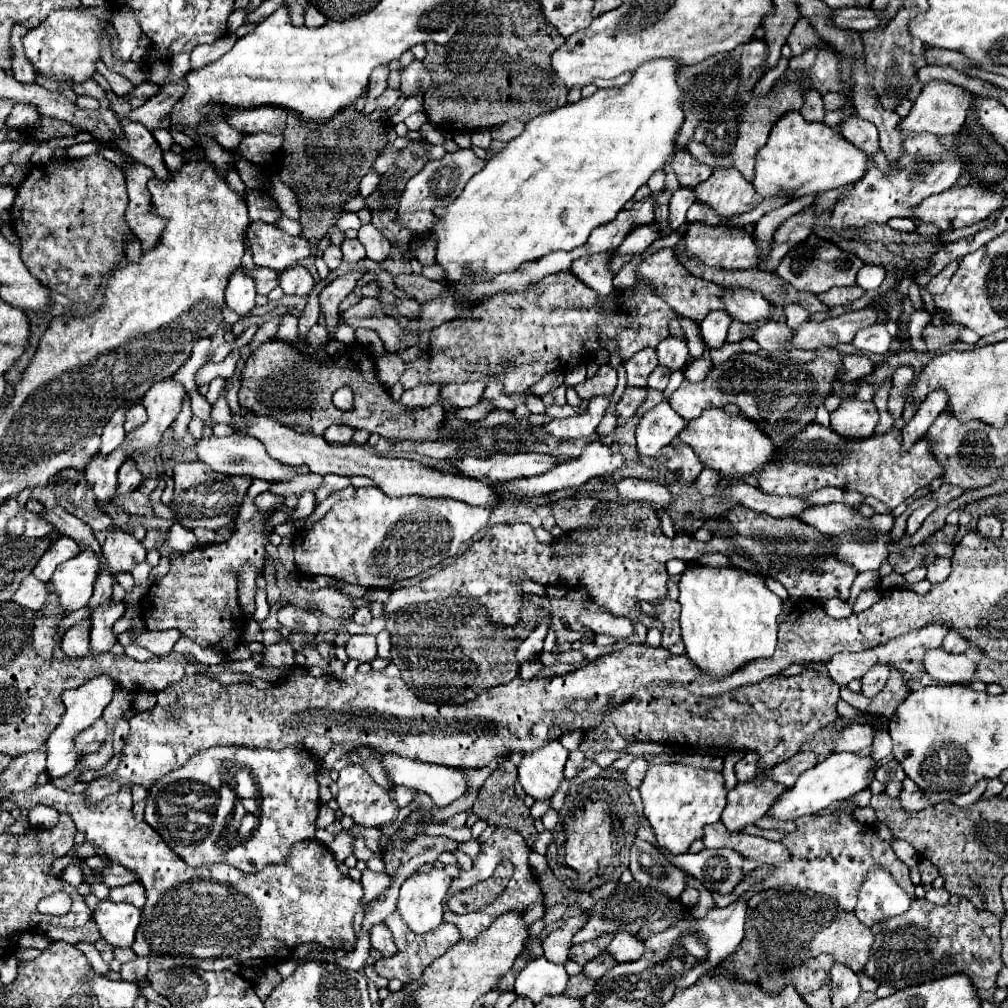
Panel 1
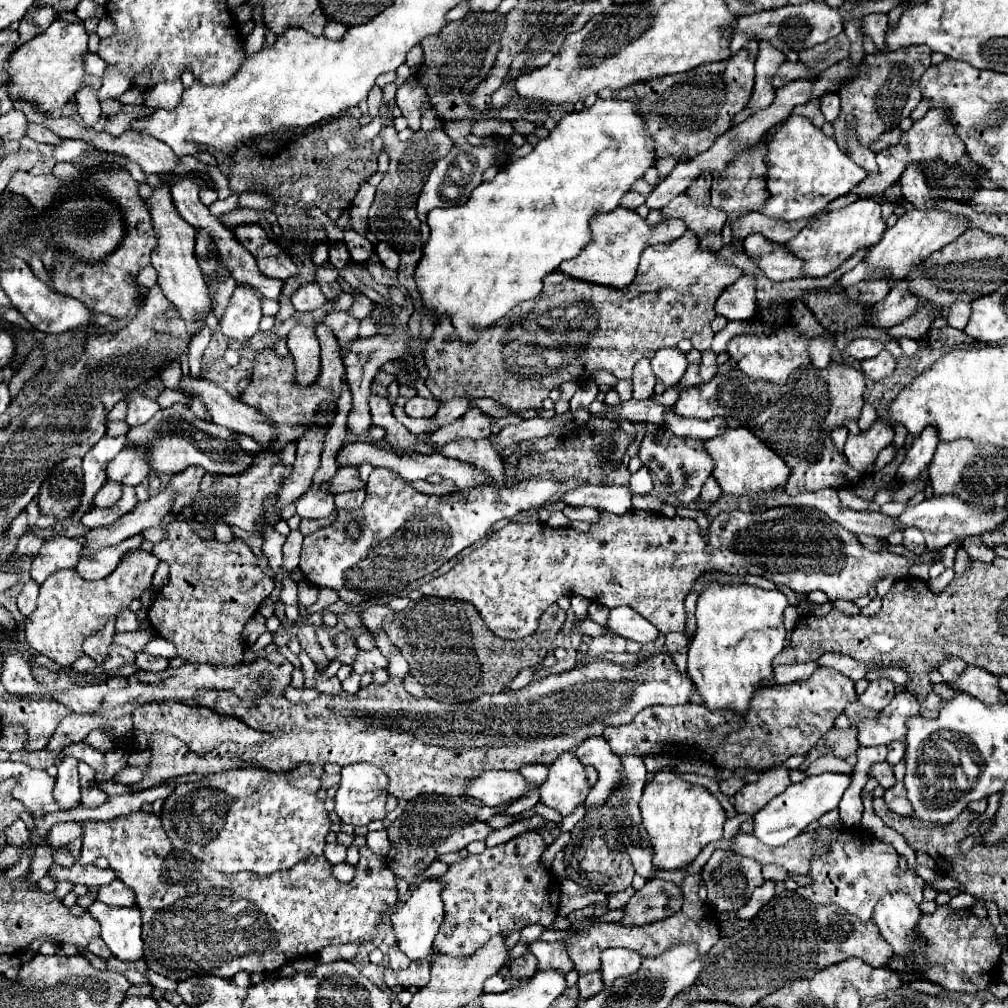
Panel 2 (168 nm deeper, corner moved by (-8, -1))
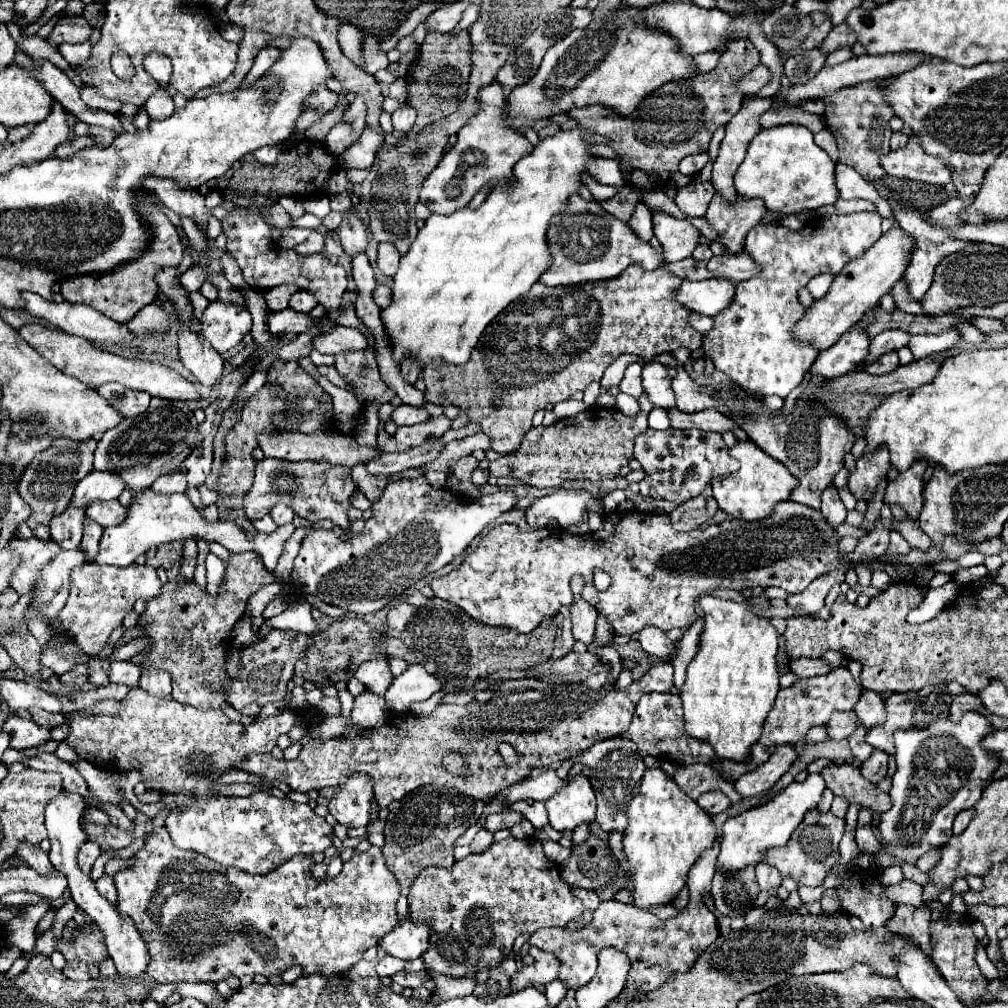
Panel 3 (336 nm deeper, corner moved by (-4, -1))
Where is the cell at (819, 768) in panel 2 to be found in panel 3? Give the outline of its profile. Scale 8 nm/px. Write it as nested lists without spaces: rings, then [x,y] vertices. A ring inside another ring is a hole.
[[[830,763],[822,769],[820,775],[826,779],[828,789],[834,795],[846,797],[850,803],[860,803],[862,807],[870,807],[872,811],[878,811],[878,813],[884,813],[892,807],[890,795],[880,791],[868,779],[864,779],[860,775],[858,767],[854,767],[854,765]]]

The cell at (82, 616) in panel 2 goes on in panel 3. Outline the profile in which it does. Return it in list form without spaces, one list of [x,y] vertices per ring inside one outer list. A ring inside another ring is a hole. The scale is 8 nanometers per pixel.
[[[87,562],[82,567],[76,567],[70,573],[70,597],[56,615],[56,619],[48,619],[50,639],[48,647],[60,647],[64,643],[78,645],[86,655],[98,655],[106,645],[114,627],[122,625],[122,619],[128,611],[132,611],[138,599],[152,599],[160,593],[160,579],[156,569],[150,565],[132,563],[128,567],[99,566],[94,562]]]

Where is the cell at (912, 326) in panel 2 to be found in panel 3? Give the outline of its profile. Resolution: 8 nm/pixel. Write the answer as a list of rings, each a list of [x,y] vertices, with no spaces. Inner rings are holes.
[[[884,331],[884,333],[878,333],[870,341],[870,355],[868,355],[866,363],[876,361],[886,351],[902,349],[904,345],[908,345],[908,339],[910,339],[910,335],[906,331]]]

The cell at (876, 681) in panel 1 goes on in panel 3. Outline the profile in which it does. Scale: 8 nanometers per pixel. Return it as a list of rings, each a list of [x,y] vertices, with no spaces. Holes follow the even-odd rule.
[[[866,691],[862,693],[862,697],[858,699],[856,707],[854,707],[858,719],[862,721],[862,725],[866,727],[876,727],[882,725],[886,719],[886,709],[884,709],[884,699],[878,691]]]

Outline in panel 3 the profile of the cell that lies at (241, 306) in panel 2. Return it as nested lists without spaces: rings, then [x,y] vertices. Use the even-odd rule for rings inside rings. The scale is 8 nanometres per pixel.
[[[216,299],[204,311],[200,325],[204,339],[210,341],[220,355],[226,355],[230,349],[242,343],[244,335],[252,329],[252,317],[246,305],[220,303]]]

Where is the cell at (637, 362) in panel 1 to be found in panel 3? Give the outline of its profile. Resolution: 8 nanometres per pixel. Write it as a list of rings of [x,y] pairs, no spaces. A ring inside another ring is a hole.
[[[630,363],[628,369],[626,369],[626,373],[624,373],[624,379],[620,383],[620,391],[622,393],[628,393],[634,399],[638,399],[644,393],[640,371],[642,371],[642,365],[640,363]]]

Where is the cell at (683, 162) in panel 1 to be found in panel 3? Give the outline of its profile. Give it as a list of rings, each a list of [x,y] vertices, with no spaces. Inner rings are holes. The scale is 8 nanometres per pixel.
[[[694,181],[686,185],[682,191],[678,191],[678,207],[688,215],[688,217],[704,217],[707,207],[714,195],[715,189],[710,185],[710,181]]]

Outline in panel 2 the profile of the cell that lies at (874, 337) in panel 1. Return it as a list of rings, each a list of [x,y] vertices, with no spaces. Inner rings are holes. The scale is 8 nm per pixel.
[[[854,339],[846,347],[846,355],[850,359],[864,361],[864,359],[876,357],[882,349],[884,349],[884,343],[880,343],[880,341],[874,341],[874,339]]]

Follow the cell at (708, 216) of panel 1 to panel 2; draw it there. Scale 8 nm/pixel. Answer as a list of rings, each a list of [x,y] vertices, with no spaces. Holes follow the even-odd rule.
[[[706,235],[702,241],[700,241],[700,247],[706,249],[706,251],[720,251],[722,249],[722,239],[720,235]]]

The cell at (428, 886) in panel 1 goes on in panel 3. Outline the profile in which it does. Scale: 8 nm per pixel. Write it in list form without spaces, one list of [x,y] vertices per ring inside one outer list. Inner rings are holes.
[[[406,915],[382,941],[380,947],[398,959],[410,961],[422,957],[422,953],[428,949],[430,929],[428,923],[416,923],[410,915]]]

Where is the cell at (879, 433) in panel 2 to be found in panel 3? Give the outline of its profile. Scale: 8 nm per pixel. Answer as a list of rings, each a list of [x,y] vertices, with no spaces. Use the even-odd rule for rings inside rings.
[[[876,447],[872,453],[864,453],[856,459],[856,467],[848,475],[848,485],[852,493],[860,499],[870,499],[874,489],[878,487],[878,479],[886,477],[890,469],[890,457],[886,447]]]

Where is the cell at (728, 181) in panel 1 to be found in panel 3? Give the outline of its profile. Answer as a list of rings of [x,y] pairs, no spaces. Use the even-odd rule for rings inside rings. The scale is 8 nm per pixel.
[[[660,209],[652,213],[654,235],[662,245],[666,261],[682,261],[692,255],[696,245],[700,243],[700,231],[688,221],[668,215]]]

